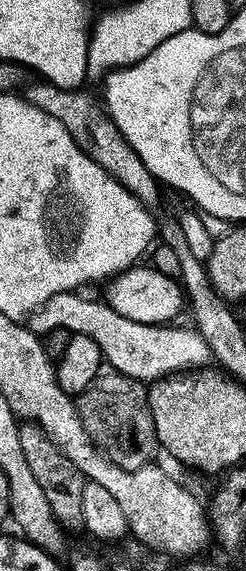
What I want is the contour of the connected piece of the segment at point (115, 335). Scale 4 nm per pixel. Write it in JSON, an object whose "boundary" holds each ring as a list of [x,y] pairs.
{"boundary":[[[60,292],[51,298],[47,298],[47,302],[43,302],[43,306],[39,306],[27,318],[28,328],[42,338],[55,330],[67,330],[78,336],[95,338],[95,342],[99,342],[99,346],[101,347],[101,355],[104,363],[112,371],[122,372],[142,382],[161,380],[165,376],[203,368],[210,363],[211,355],[209,346],[205,340],[198,339],[196,341],[197,344],[189,344],[185,348],[185,332],[183,329],[173,328],[177,326],[131,322],[131,318],[123,318],[121,314],[115,314],[115,310],[107,302],[101,301],[100,304],[97,300],[88,300],[87,297],[81,295],[85,294]]]}

